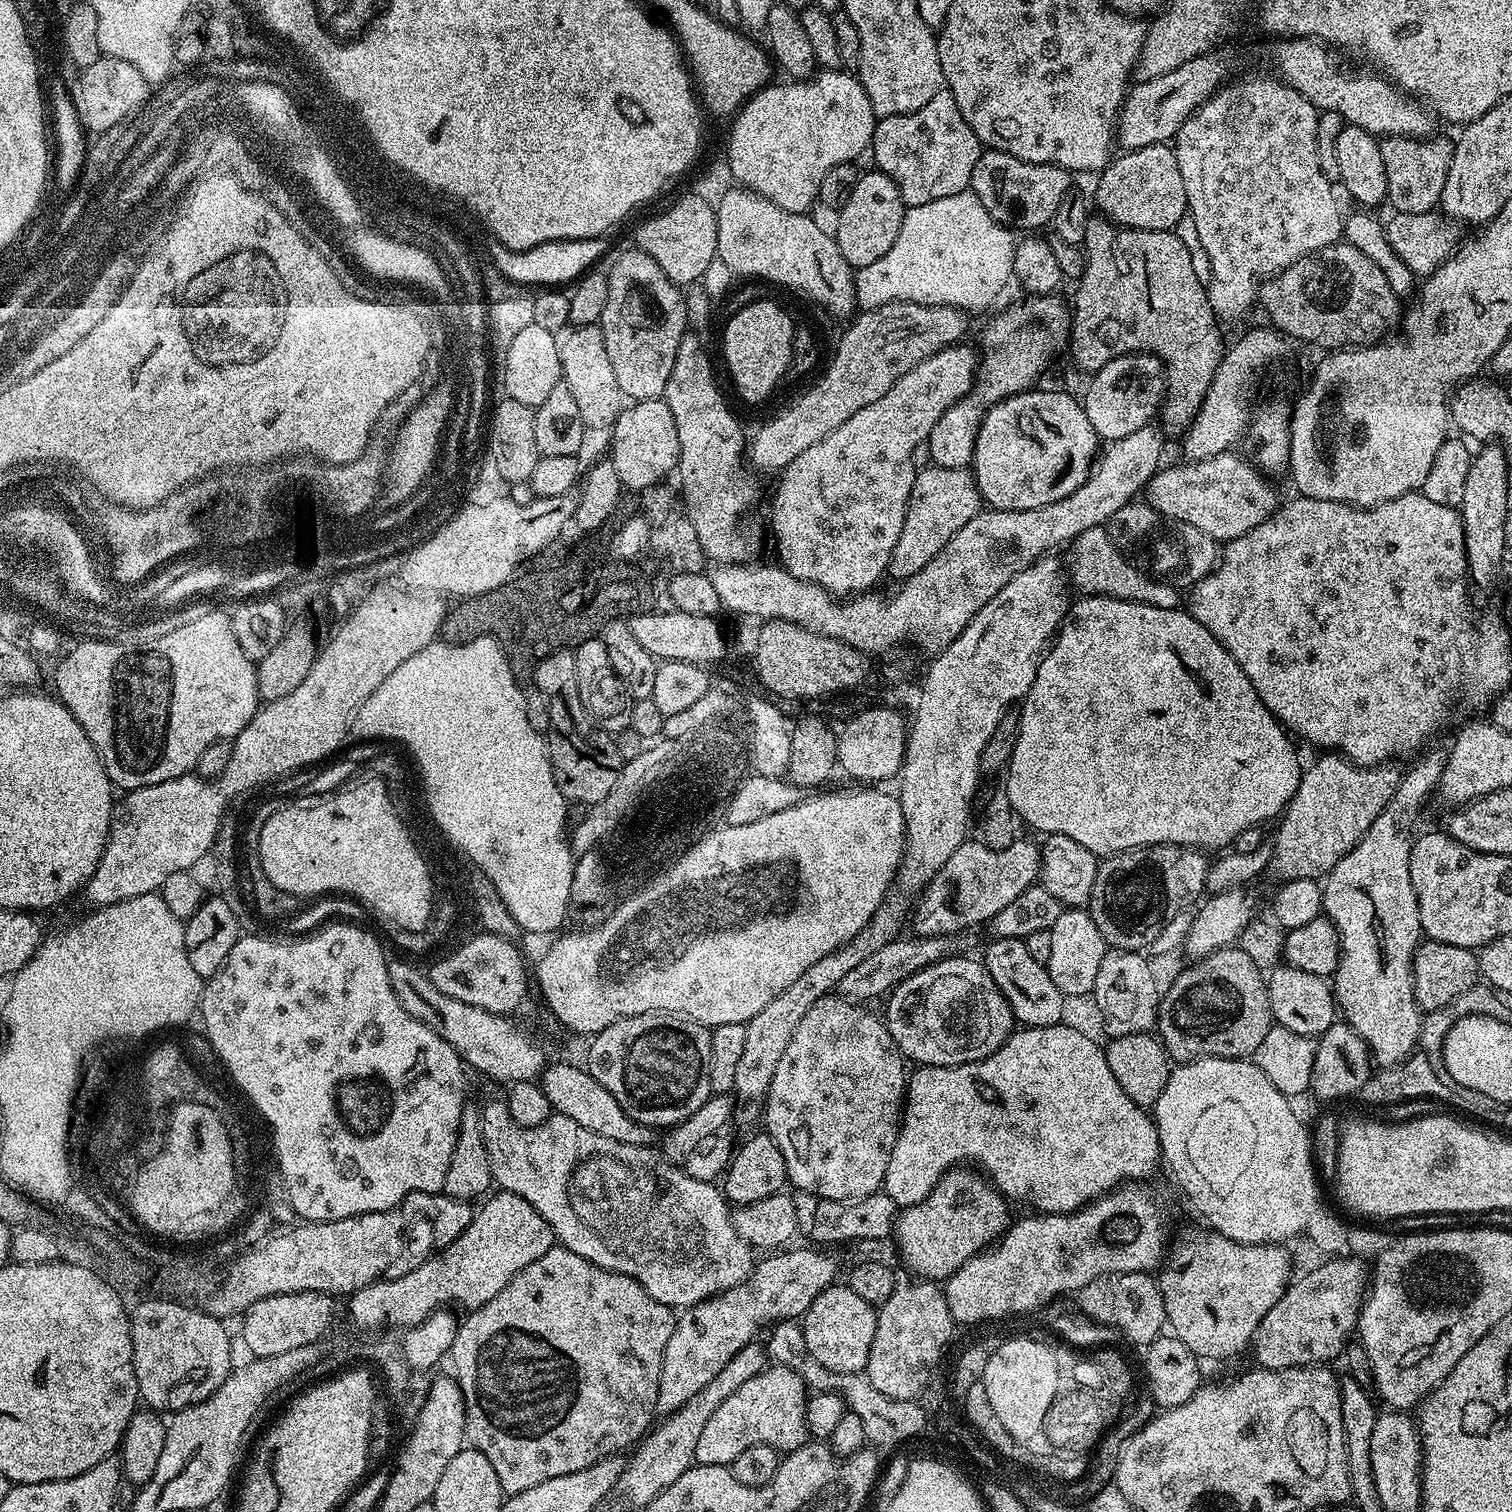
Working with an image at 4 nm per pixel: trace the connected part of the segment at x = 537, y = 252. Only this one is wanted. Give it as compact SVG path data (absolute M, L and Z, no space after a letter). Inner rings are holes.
M489 237L486 244L487 259L495 264L496 268L509 280L516 282L521 286L532 286L528 284L544 284L540 286L558 286L560 282L571 283L579 279L584 272L589 271L600 256L604 255L607 248L607 239L605 237L592 237L590 239L580 240L557 240L550 243L542 243L538 246L527 248L525 251L514 251L513 248L506 247L504 243L495 237Z

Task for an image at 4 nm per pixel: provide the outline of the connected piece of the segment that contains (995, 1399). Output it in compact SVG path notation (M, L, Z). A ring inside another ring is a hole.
M1008 1340L988 1352L988 1361L982 1379L986 1398L990 1398L990 1410L998 1414L1000 1427L1008 1433L1014 1430L1014 1418L1024 1416L1020 1432L1013 1436L1032 1436L1040 1428L1040 1416L1052 1400L1052 1388L1056 1388L1056 1368L1052 1368L1052 1356L1044 1352L1044 1342L1037 1340Z

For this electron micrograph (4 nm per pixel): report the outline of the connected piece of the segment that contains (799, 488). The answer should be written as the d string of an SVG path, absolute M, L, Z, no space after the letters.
M964 347L943 348L930 358L918 362L918 366L914 366L906 374L902 374L902 378L898 378L896 385L882 398L878 398L878 402L870 402L870 406L862 406L862 410L858 410L858 414L846 418L846 422L842 422L842 426L838 426L838 430L826 434L826 438L822 438L822 442L818 442L814 446L810 446L810 450L798 454L798 458L794 458L794 462L790 462L790 466L786 466L784 471L779 473L780 485L777 486L776 493L772 496L772 509L768 512L768 520L772 523L772 536L776 539L776 552L780 555L779 567L785 568L794 578L808 580L812 584L822 586L837 598L851 598L861 592L875 589L879 585L876 583L879 582L880 575L883 577L887 573L888 563L892 560L892 551L898 542L898 534L902 534L902 522L906 518L906 502L910 498L910 490L914 486L914 478L918 471L912 464L914 446L927 441L930 430L934 430L934 422L938 422L938 418L942 418L942 414L946 410L950 410L950 406L957 404L972 388L972 383L976 381L977 353L975 351L972 353L970 349Z

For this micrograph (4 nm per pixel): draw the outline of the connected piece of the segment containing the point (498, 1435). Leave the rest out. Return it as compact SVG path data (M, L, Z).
M554 1246L549 1252L542 1254L542 1258L530 1262L530 1266L526 1266L526 1270L519 1272L499 1294L490 1298L490 1302L480 1308L471 1309L465 1316L468 1317L459 1321L450 1353L450 1372L462 1390L466 1406L464 1435L471 1447L490 1458L490 1466L494 1466L494 1474L498 1474L498 1482L508 1496L530 1490L530 1486L538 1486L538 1482L586 1470L586 1466L624 1450L620 1448L631 1449L653 1427L652 1415L657 1415L658 1412L656 1403L662 1358L666 1342L670 1342L670 1334L674 1334L677 1313L662 1302L650 1298L650 1294L646 1294L646 1290L634 1278L600 1268L586 1258L574 1254L569 1248Z

